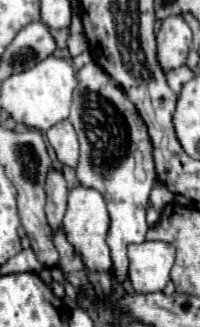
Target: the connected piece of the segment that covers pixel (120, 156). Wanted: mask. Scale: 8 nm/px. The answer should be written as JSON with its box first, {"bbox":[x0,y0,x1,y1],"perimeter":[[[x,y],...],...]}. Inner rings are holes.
{"bbox":[69,62,157,282],"perimeter":[[[97,62],[85,64],[79,72],[79,88],[73,94],[73,106],[69,120],[79,136],[81,154],[79,164],[75,168],[77,180],[85,188],[93,188],[103,194],[111,228],[107,234],[107,246],[111,250],[113,266],[109,274],[123,282],[127,278],[127,246],[135,242],[145,242],[145,234],[149,230],[145,220],[145,210],[149,206],[149,192],[155,186],[157,174],[151,154],[151,142],[147,134],[147,126],[137,114],[137,108],[131,106],[121,86],[105,74],[105,70]]]}

